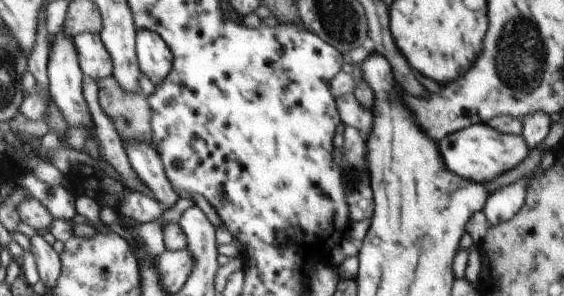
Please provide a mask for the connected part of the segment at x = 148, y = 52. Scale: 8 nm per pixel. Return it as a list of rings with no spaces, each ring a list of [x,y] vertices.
[[[138,30],[138,56],[144,74],[155,84],[165,84],[175,68],[176,57],[164,36],[151,30]]]

